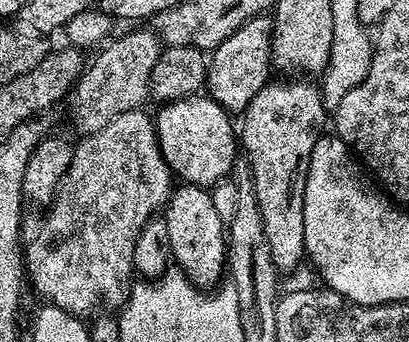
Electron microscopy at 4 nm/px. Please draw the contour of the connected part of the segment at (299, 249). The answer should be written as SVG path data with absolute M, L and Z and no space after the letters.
M277 79L265 84L246 106L241 124L239 120L239 144L255 182L255 198L259 198L259 214L263 214L263 234L267 234L269 253L278 273L289 274L300 269L306 259L303 194L311 150L315 150L315 142L323 135L321 127L325 124L327 104L322 89L308 84L305 81L308 79Z

